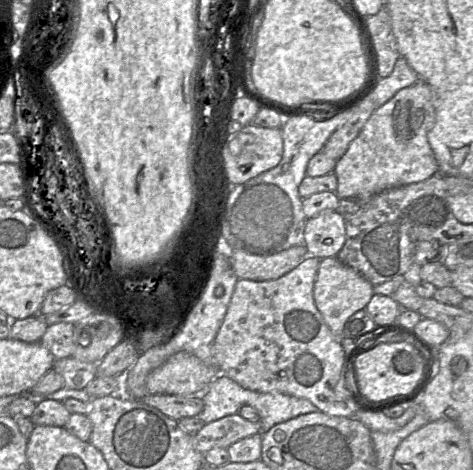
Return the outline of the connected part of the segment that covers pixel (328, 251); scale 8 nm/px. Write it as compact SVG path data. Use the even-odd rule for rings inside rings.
M323 210L306 220L304 238L309 255L336 257L346 240L343 217L336 210Z

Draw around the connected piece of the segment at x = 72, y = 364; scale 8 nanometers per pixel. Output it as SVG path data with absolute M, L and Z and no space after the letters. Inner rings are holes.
M69 357L56 359L52 369L63 377L64 387L81 390L97 376L97 364Z

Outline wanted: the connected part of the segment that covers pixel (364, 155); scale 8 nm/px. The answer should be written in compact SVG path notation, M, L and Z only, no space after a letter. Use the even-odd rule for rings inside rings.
M420 79L414 85L399 90L377 108L336 163L333 173L337 178L335 193L338 198L367 199L392 188L422 182L438 173L438 163L428 142L428 132L435 118L434 91Z

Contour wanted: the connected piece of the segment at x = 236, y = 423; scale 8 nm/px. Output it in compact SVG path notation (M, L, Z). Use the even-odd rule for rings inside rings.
M238 413L223 417L193 435L193 446L202 454L212 448L227 449L233 443L261 433L261 425L242 418Z

